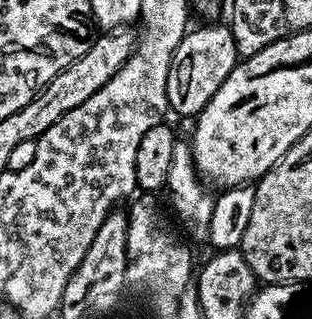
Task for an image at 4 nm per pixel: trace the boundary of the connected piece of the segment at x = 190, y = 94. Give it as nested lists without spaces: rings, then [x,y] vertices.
[[[218,23],[209,24],[212,26],[208,29],[191,28],[187,32],[186,38],[180,43],[180,47],[176,47],[176,51],[172,55],[172,67],[168,67],[167,87],[171,114],[179,113],[182,117],[190,117],[189,119],[197,118],[199,111],[206,106],[208,99],[212,99],[212,95],[216,95],[216,91],[220,91],[220,83],[224,83],[224,79],[228,79],[228,75],[240,60],[229,28],[225,24],[214,24]]]

